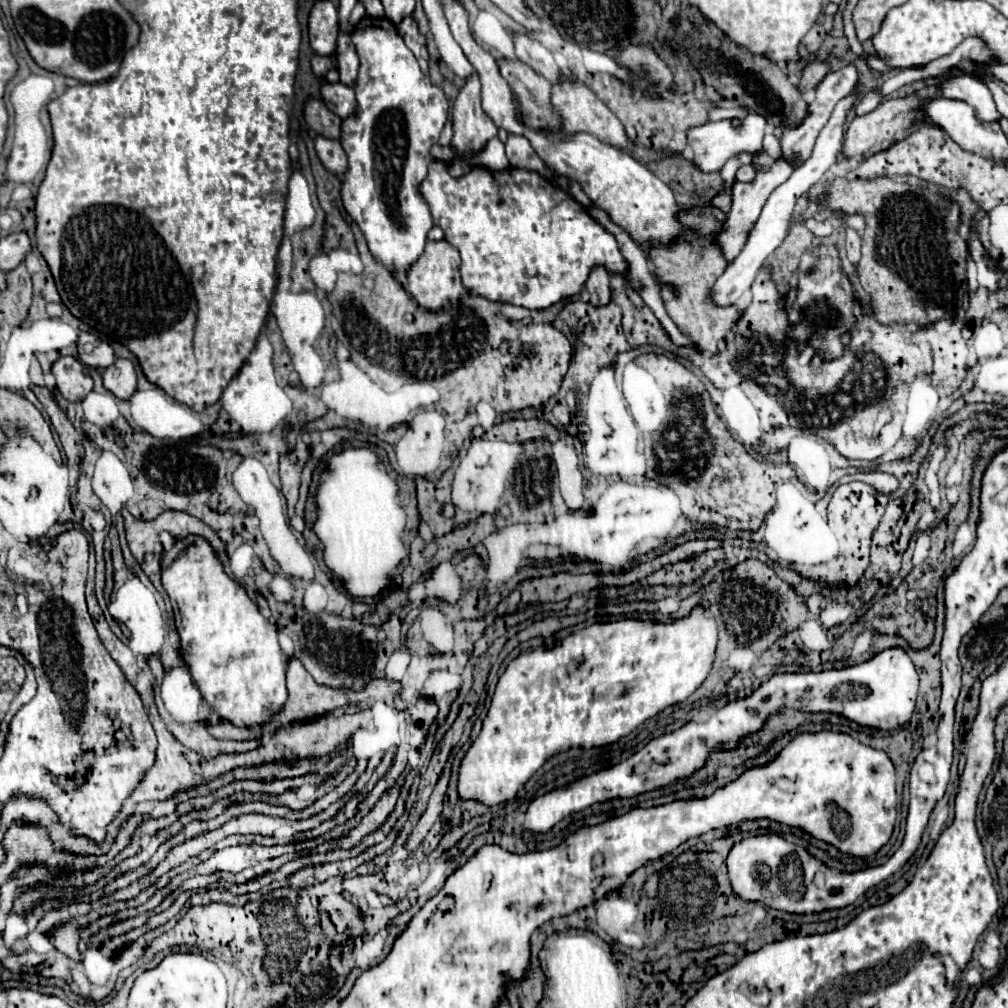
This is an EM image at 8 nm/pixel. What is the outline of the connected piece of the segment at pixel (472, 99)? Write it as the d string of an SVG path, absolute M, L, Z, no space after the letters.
M472 74L464 88L460 90L458 98L454 100L454 106L452 106L452 128L454 128L454 136L452 136L452 150L456 154L456 158L452 158L448 162L448 172L452 174L452 178L462 178L464 174L468 174L468 170L474 170L476 166L470 162L472 156L480 154L484 148L486 148L486 142L490 138L496 136L498 128L496 124L488 118L488 114L484 114L482 106L480 106L480 80L478 80L478 74Z

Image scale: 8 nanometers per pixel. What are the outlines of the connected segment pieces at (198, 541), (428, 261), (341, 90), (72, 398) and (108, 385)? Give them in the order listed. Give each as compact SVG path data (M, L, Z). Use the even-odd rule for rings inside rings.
M188 536L174 544L174 548L182 548L182 554L174 558L176 552L166 552L162 564L162 584L170 596L175 613L177 632L182 648L182 658L186 668L200 690L204 702L216 710L222 720L232 722L234 726L262 726L272 720L284 708L286 702L286 660L278 644L278 628L266 620L256 604L248 598L246 590L232 578L226 576L218 556L212 546L200 536Z
M428 240L424 254L420 260L410 268L408 272L408 288L406 288L416 302L426 308L426 310L442 310L446 302L450 300L460 300L462 296L468 294L466 286L460 280L460 254L454 246L450 246L446 240L432 242Z
M322 84L322 100L328 106L328 110L332 110L336 116L340 118L350 118L352 114L356 114L356 94L352 88L344 86L344 84Z
M72 356L58 358L52 366L52 374L56 378L56 388L68 402L80 402L92 390L92 378L86 366Z
M116 358L116 362L102 374L104 388L120 400L128 400L136 392L136 370L126 358Z

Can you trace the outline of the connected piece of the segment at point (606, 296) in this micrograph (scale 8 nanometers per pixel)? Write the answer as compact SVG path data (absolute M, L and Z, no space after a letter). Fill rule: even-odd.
M596 268L588 282L586 290L590 294L590 304L592 306L606 306L610 302L610 276L606 274L604 268Z

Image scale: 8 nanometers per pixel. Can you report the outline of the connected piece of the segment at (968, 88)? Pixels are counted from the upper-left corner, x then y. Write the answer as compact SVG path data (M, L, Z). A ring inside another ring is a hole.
M964 74L938 86L942 88L944 98L968 102L976 110L976 118L980 118L980 122L998 122L1002 118L1002 114L996 110L992 92L984 82L972 80L970 76Z

